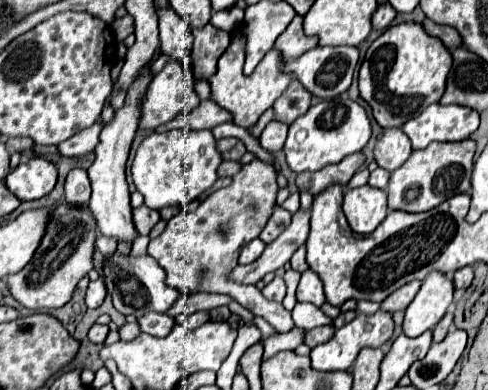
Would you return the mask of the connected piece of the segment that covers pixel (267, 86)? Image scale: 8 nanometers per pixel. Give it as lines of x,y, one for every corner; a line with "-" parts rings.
232,33
230,45
228,49
222,53
222,57
218,59
218,71
208,79
212,85
212,99
224,107
226,111
230,111
234,115
234,123
240,127
252,127
260,115
274,105
274,101
286,91
286,87
292,81
292,75
286,73
284,67
284,57
280,55
278,49
270,49
262,63
258,63
258,67
254,69
252,75
244,75
242,67
244,67
244,59
246,59
246,39
240,33

